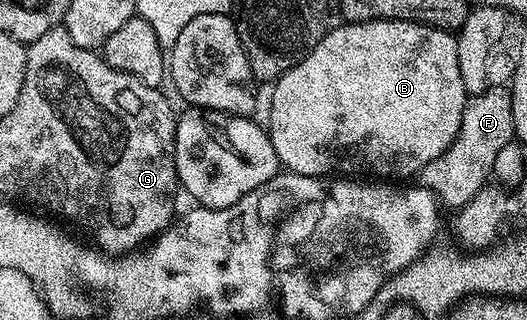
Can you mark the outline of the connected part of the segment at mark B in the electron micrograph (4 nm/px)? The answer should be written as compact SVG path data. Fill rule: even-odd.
M365 21L357 23L339 22L339 25L328 27L327 32L279 80L274 81L271 92L271 124L269 123L269 135L273 142L273 150L277 150L277 158L280 165L288 172L295 172L299 176L317 176L331 178L338 174L343 178L386 178L391 182L403 182L406 176L418 177L423 167L433 158L445 154L447 147L457 138L463 107L468 102L469 95L462 82L461 68L458 66L458 42L452 33L434 28L428 24L418 24L413 21Z

